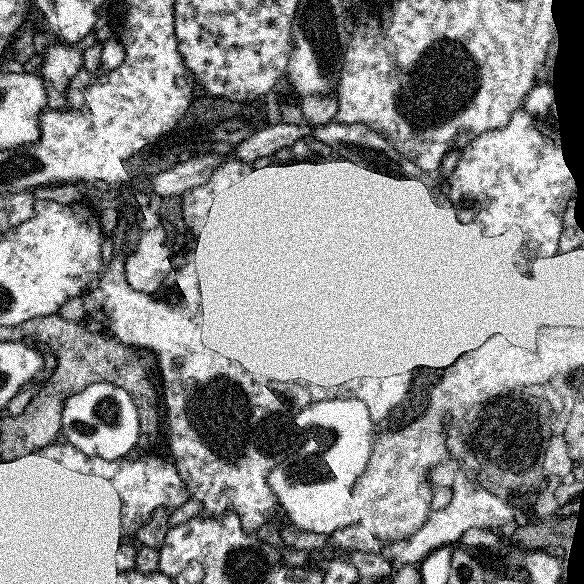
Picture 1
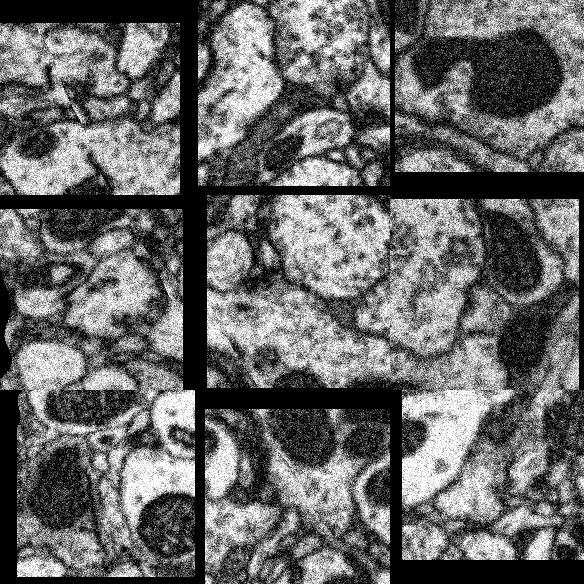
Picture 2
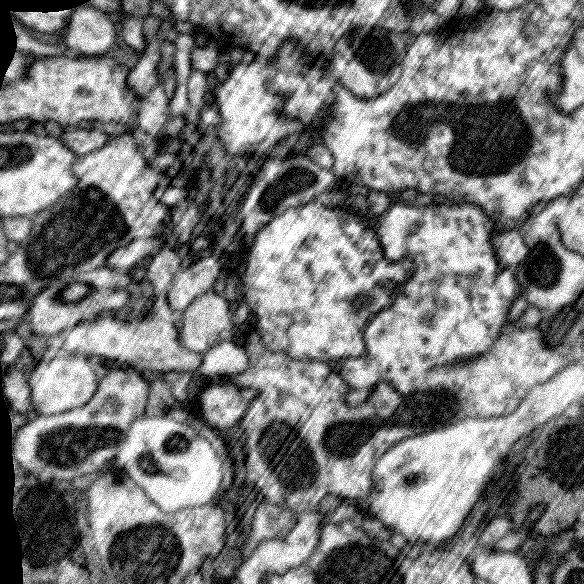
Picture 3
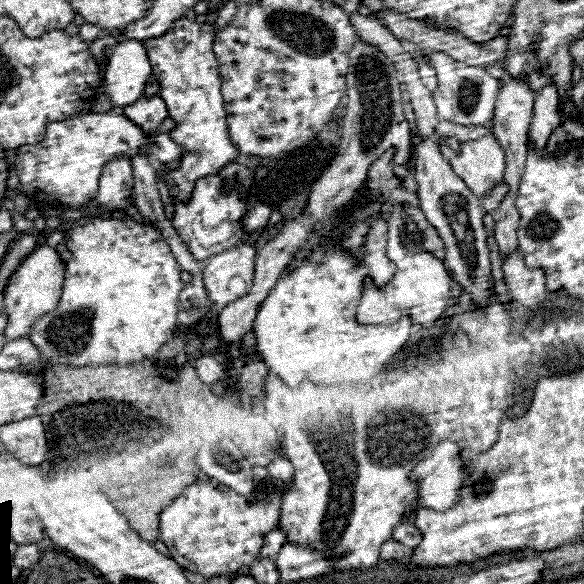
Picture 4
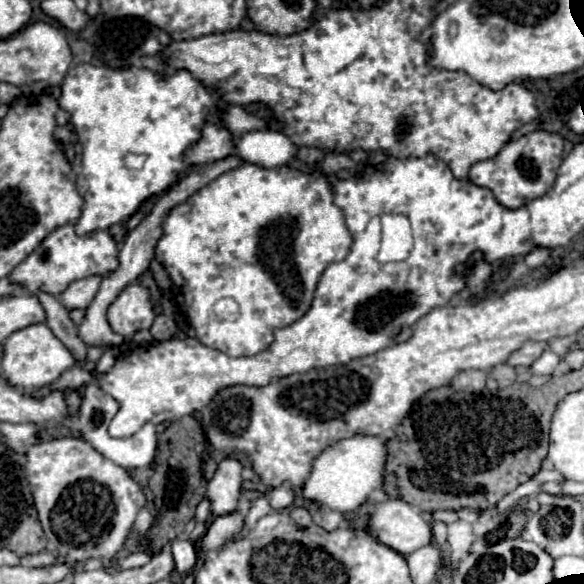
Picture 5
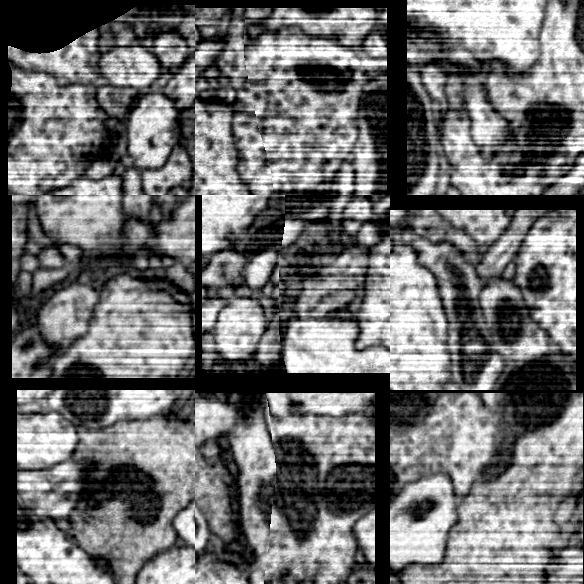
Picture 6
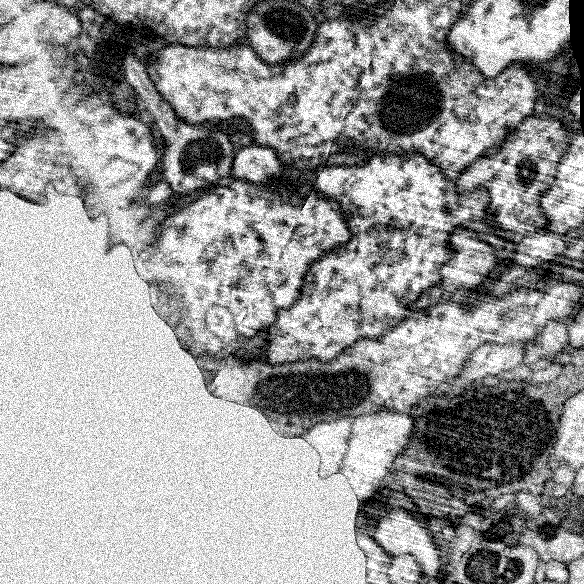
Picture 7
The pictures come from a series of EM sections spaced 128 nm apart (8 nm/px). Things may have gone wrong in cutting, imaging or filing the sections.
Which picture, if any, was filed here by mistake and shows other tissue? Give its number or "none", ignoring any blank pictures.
none

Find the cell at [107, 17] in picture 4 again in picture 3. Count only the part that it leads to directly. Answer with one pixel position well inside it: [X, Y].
[92, 32]

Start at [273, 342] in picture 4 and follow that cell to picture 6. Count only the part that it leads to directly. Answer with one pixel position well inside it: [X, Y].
[319, 357]

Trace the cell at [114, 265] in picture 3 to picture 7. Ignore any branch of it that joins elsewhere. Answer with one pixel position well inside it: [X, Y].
[97, 135]

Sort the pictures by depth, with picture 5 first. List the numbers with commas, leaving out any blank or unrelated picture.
5, 7, 3, 2, 1, 6, 4

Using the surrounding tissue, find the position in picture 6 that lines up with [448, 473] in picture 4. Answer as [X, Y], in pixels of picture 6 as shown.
[417, 522]

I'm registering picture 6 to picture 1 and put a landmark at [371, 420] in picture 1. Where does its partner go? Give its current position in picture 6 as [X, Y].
[466, 488]

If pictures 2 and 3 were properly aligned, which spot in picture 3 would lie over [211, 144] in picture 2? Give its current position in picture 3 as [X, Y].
[198, 204]

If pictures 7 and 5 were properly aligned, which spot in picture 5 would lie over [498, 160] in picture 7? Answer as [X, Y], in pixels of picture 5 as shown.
[500, 163]

